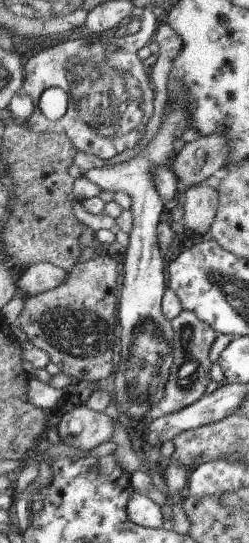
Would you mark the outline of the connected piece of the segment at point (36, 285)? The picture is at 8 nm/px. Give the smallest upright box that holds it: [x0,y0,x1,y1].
[16,262,68,295]

